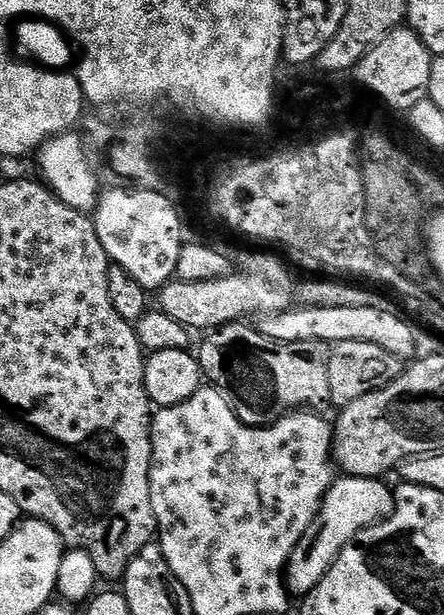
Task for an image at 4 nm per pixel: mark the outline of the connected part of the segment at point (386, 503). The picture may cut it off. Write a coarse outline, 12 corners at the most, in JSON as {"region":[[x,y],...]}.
{"region":[[341,475],[292,550],[284,579],[307,596],[368,526],[394,513],[377,476]]}

